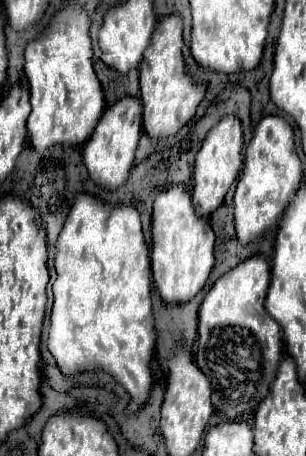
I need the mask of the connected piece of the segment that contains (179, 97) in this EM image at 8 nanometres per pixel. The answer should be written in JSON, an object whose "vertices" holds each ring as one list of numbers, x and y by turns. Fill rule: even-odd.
{"vertices":[[179,16,163,18,155,28,151,44,147,46,147,52,143,56,143,62,139,64,143,128,147,136,153,140,177,134,195,116,197,106,205,96,205,86,197,86,185,74,185,64,181,56,181,46,183,46,181,32,183,32,183,26]]}

